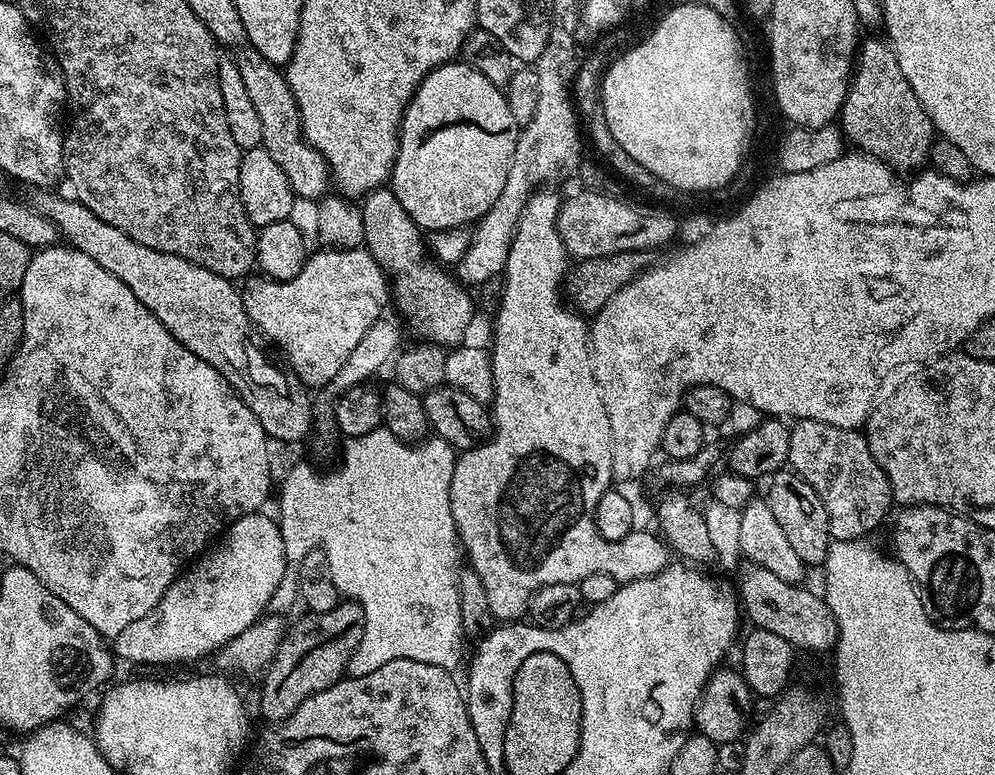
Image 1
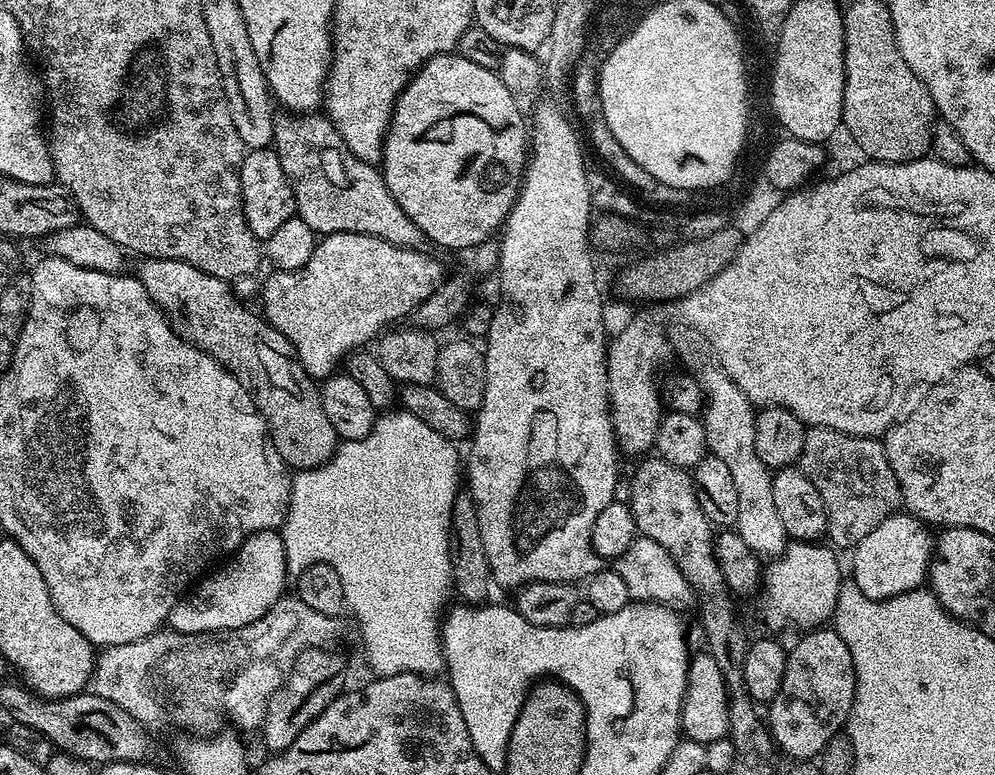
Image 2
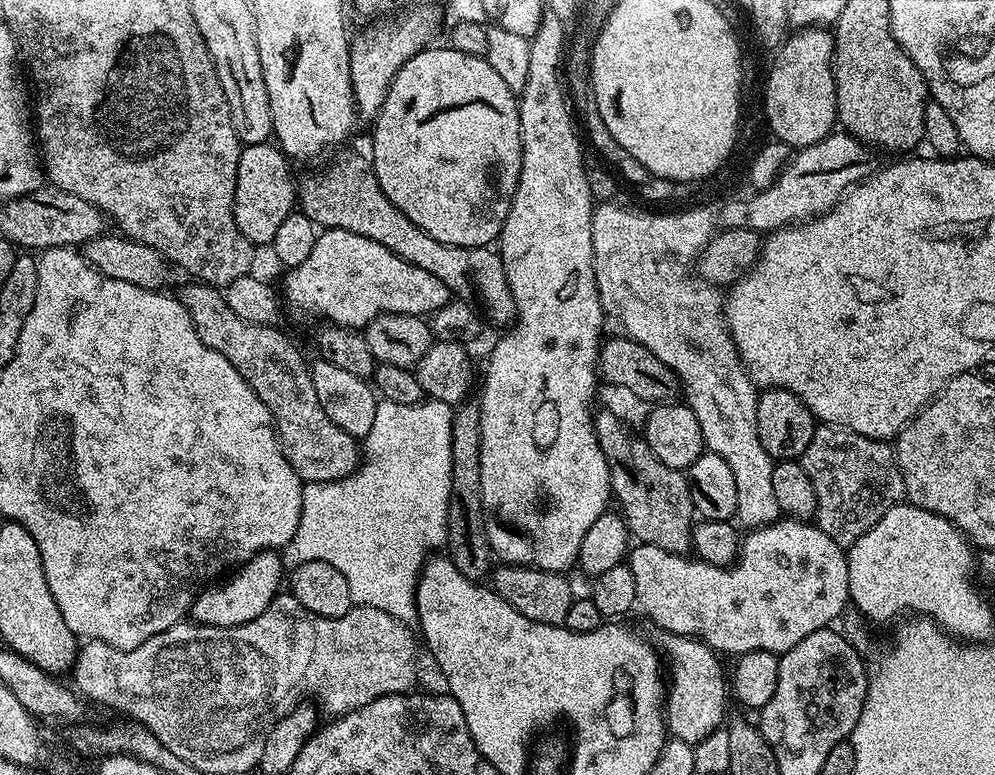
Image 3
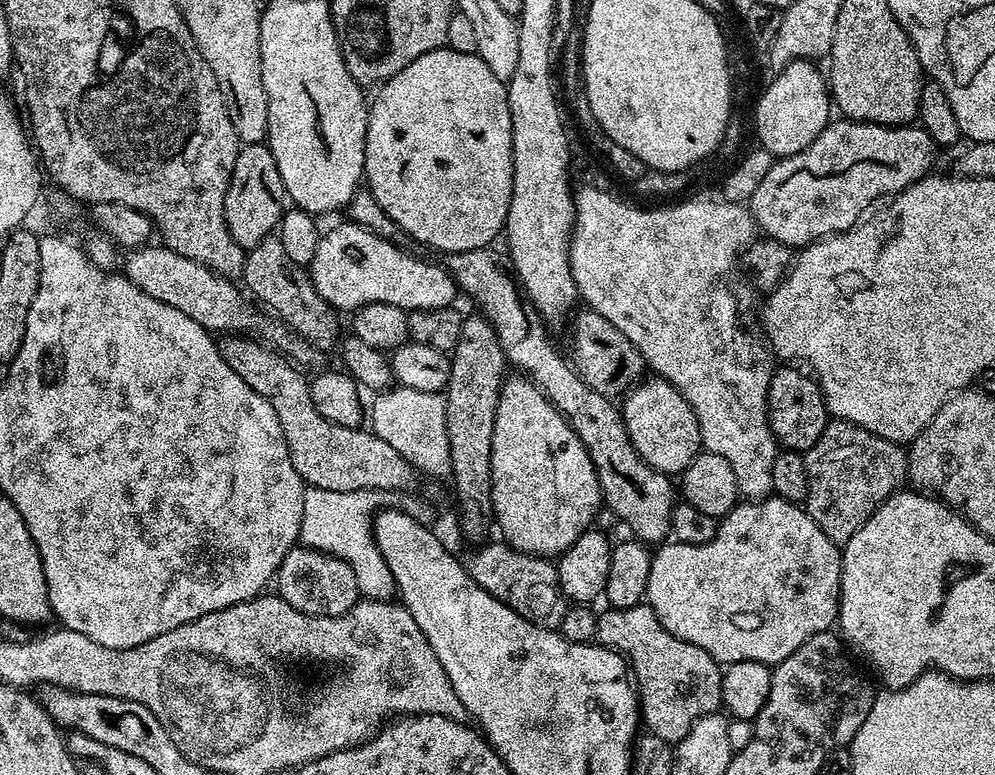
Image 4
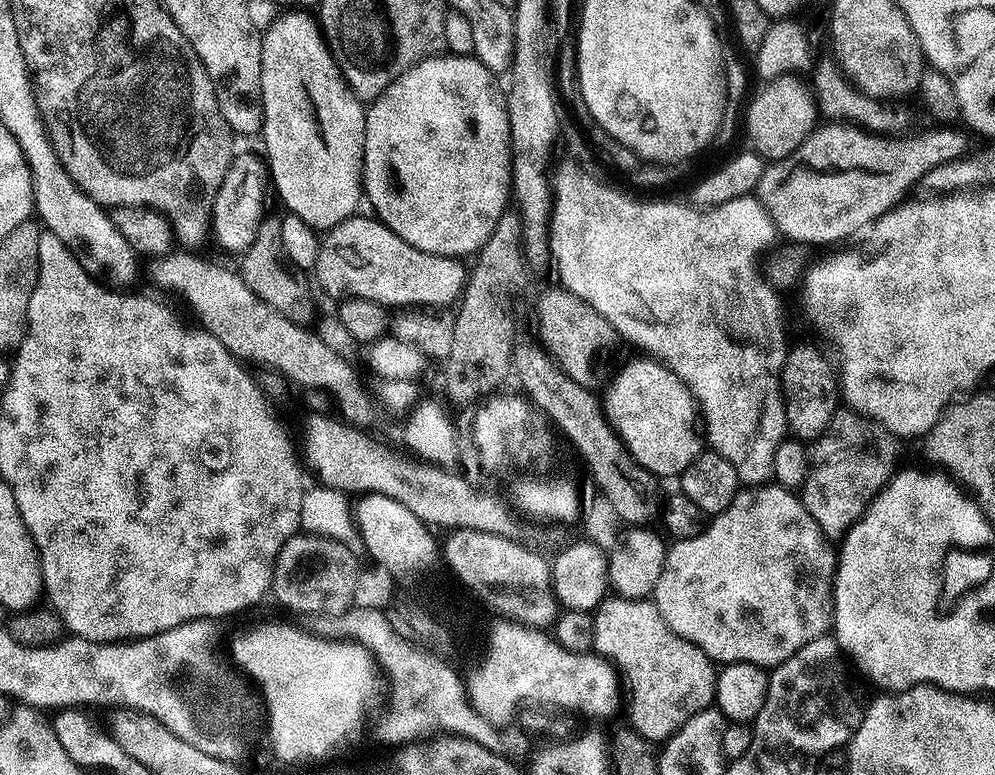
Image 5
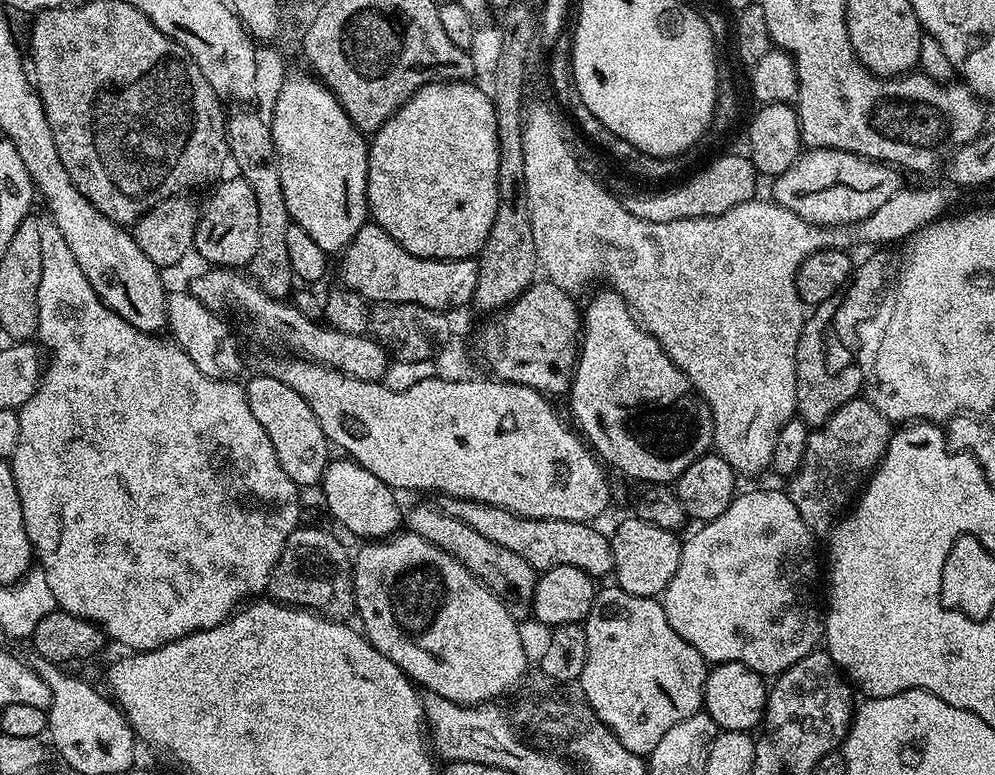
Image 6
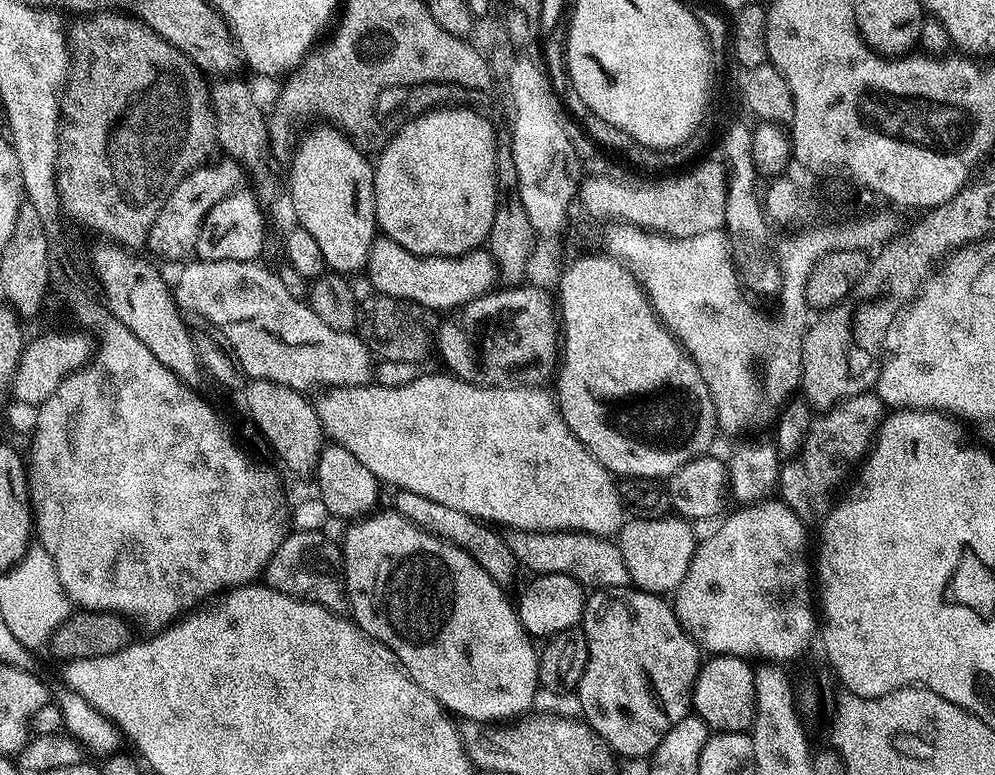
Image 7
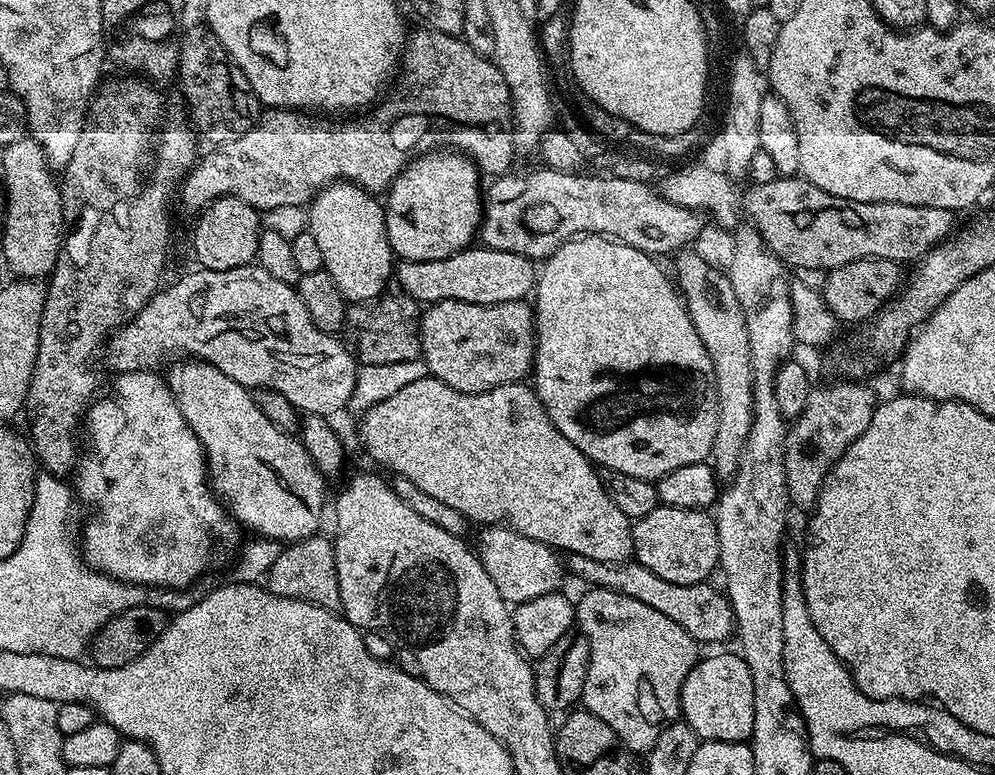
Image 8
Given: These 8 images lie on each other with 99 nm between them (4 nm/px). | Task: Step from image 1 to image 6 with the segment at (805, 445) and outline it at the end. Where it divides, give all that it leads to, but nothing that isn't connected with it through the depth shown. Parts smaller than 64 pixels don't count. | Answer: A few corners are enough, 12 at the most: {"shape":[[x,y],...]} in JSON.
{"shape":[[867,398],[809,431],[786,491],[831,533],[886,454],[890,421]]}

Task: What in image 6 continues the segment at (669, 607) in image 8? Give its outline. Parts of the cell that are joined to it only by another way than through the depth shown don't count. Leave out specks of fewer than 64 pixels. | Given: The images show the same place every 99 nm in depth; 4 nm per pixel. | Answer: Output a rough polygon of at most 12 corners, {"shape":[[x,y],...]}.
{"shape":[[477,500],[442,510],[537,572],[612,572],[609,537],[591,523],[530,519]]}

